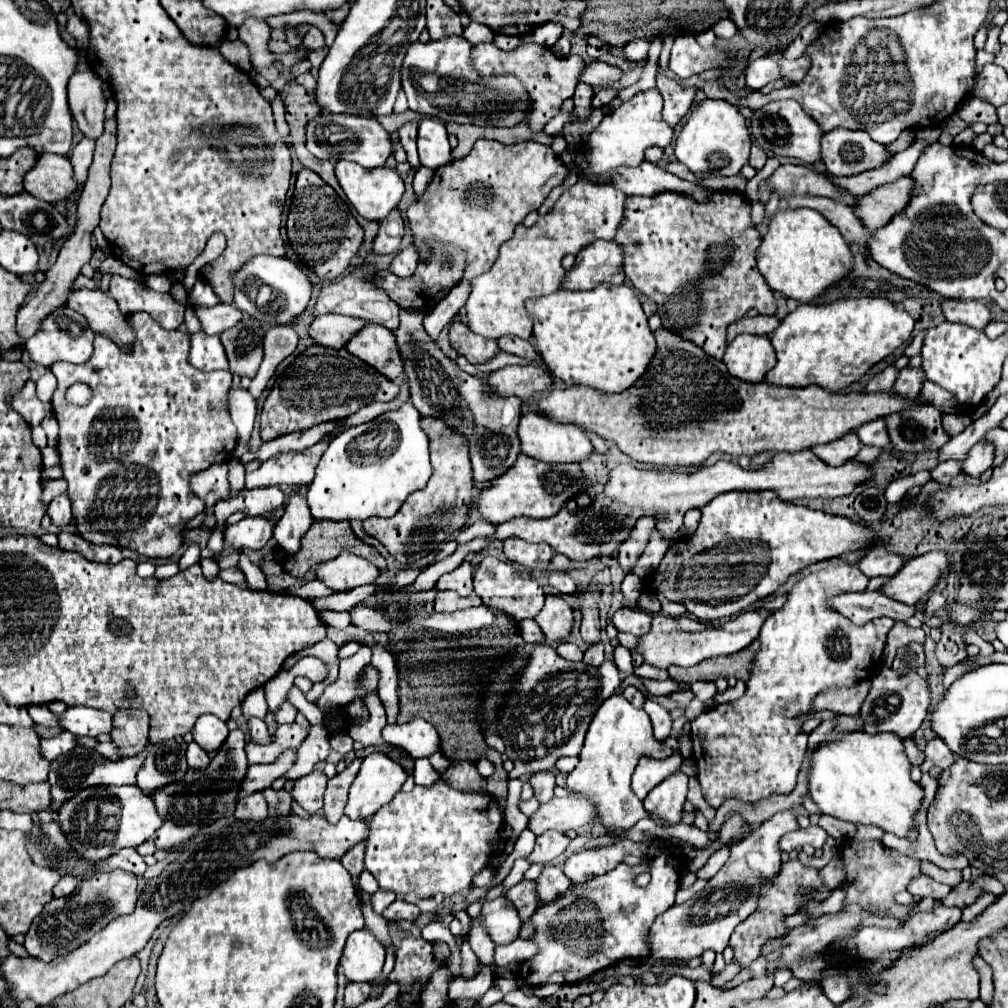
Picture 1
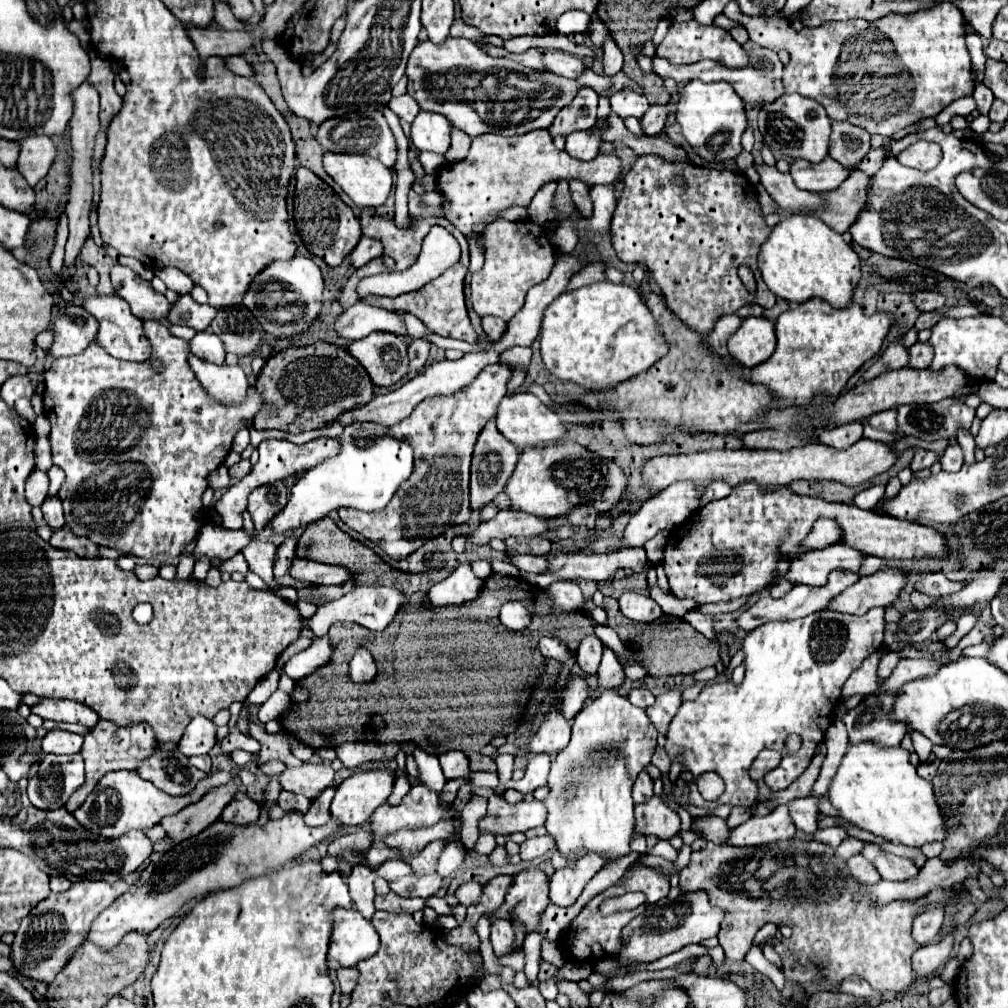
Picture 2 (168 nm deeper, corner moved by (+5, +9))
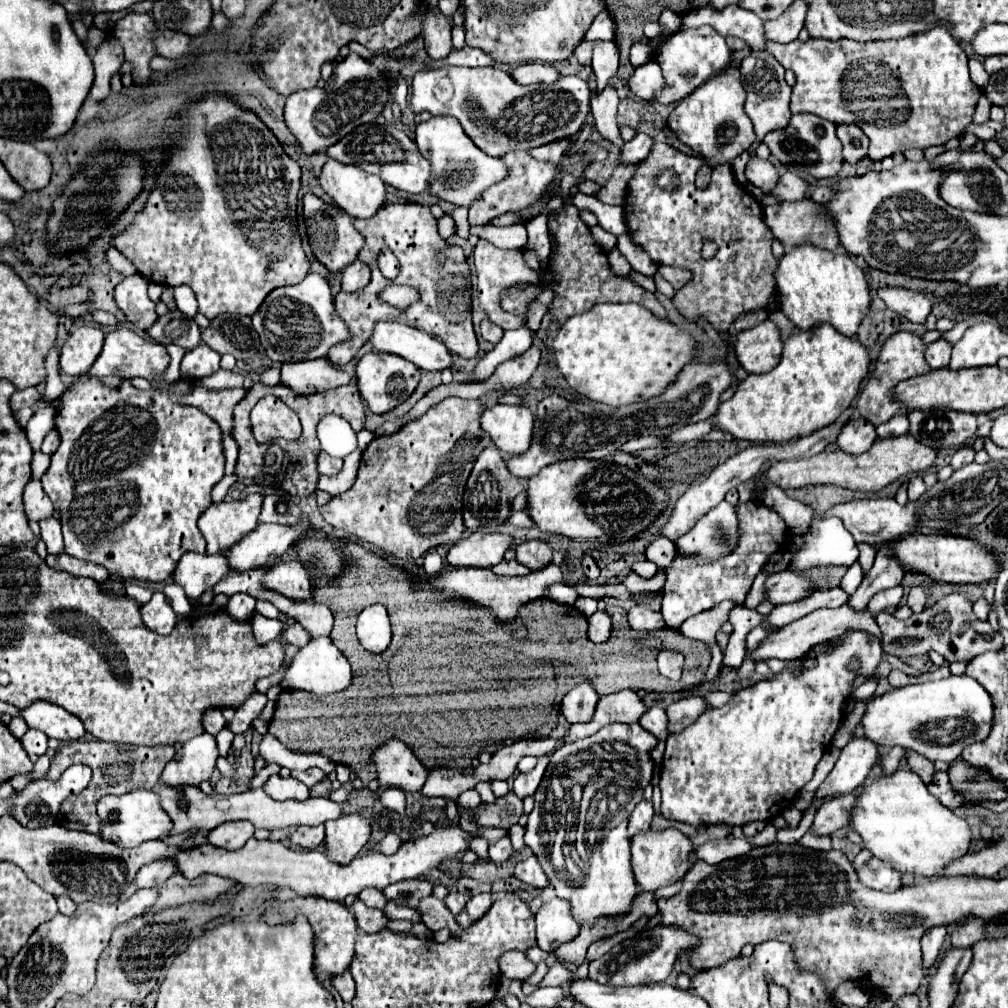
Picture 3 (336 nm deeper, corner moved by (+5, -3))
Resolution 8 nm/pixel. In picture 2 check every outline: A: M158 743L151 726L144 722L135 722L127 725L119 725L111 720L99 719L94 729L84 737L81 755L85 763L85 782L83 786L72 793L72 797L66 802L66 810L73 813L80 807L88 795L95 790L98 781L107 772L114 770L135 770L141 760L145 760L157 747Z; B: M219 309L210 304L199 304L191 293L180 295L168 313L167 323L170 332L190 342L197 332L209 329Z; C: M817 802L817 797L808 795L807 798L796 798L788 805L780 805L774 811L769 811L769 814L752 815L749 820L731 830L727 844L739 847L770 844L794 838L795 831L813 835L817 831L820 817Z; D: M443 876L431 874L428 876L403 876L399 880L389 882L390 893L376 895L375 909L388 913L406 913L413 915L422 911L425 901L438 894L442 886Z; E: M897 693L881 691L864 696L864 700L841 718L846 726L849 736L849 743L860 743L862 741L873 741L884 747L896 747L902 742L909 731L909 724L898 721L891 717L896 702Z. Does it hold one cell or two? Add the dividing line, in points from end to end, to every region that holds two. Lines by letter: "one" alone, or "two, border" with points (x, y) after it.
A: one
B: two, border (169, 325), (181, 323), (189, 325), (197, 331)
C: two, border (787, 805), (788, 816), (797, 830)
D: two, border (390, 891), (404, 897), (420, 897), (424, 901)
E: one

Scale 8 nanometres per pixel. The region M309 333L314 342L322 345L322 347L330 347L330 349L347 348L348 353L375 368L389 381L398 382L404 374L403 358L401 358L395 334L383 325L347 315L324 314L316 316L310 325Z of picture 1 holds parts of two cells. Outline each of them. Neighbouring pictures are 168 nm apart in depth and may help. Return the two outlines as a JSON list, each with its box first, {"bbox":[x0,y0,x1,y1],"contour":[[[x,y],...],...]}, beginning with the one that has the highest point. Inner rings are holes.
[{"bbox":[310,314,366,349],"contour":[[[324,314],[316,316],[310,325],[310,337],[316,344],[330,349],[344,349],[353,335],[360,333],[366,321],[357,317]]]},{"bbox":[346,322,404,382],"contour":[[[366,322],[360,333],[351,337],[346,348],[348,353],[375,368],[389,381],[398,382],[404,374],[395,334],[383,325]]]}]

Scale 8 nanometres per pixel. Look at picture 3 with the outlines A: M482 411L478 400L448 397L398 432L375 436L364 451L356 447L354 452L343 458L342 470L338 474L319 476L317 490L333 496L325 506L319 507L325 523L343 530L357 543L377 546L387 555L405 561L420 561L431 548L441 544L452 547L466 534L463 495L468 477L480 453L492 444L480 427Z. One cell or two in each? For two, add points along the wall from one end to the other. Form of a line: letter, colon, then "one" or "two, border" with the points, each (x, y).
A: two, border (363, 451), (352, 485), (346, 491), (333, 496)

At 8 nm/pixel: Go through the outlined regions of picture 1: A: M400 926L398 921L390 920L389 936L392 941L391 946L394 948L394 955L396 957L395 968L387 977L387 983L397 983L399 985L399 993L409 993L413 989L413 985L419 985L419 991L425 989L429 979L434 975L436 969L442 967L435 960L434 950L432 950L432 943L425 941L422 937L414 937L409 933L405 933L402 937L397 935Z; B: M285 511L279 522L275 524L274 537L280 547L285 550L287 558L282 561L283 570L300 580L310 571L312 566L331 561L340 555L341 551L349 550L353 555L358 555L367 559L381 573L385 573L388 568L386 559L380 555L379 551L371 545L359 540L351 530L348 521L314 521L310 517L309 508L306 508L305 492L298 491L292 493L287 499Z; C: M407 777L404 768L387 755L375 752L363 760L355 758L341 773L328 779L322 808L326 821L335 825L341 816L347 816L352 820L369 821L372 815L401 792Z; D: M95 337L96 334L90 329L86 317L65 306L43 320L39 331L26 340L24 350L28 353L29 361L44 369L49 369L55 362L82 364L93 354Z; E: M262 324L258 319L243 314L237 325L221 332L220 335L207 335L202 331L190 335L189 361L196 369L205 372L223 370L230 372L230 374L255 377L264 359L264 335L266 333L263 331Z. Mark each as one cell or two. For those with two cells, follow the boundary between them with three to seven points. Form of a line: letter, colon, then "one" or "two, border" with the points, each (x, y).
A: one
B: two, border (314, 521), (301, 537), (300, 548), (287, 556)
C: two, border (362, 760), (347, 793), (343, 809), (344, 815)
D: one
E: two, border (220, 335), (219, 340), (225, 351), (230, 371)

